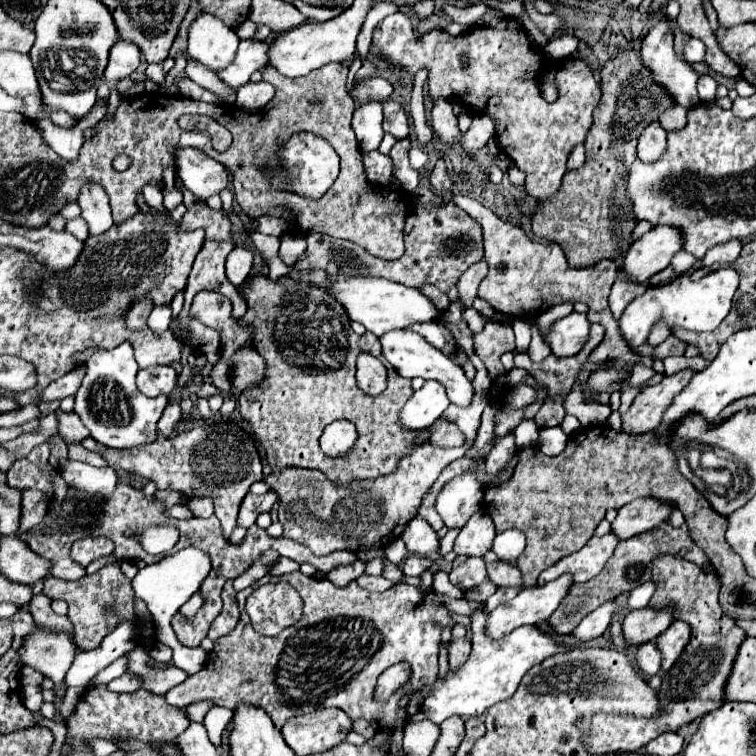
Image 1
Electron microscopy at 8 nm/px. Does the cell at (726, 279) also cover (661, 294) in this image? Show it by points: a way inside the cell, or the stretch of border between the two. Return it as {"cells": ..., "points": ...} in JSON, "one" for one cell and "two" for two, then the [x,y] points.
{"cells":"one","points":[[722,289]]}

